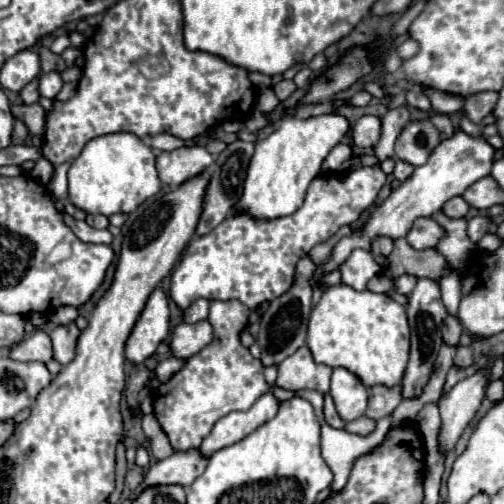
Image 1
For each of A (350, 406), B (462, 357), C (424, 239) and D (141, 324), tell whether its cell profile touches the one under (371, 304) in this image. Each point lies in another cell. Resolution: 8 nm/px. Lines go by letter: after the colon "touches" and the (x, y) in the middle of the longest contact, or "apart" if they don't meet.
A: touches (354, 374)
B: apart
C: apart
D: apart

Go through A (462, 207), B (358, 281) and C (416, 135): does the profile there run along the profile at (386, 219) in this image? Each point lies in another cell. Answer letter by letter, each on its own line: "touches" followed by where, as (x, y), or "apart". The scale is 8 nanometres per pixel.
A: touches (449, 199)
B: touches (354, 249)
C: touches (430, 153)

